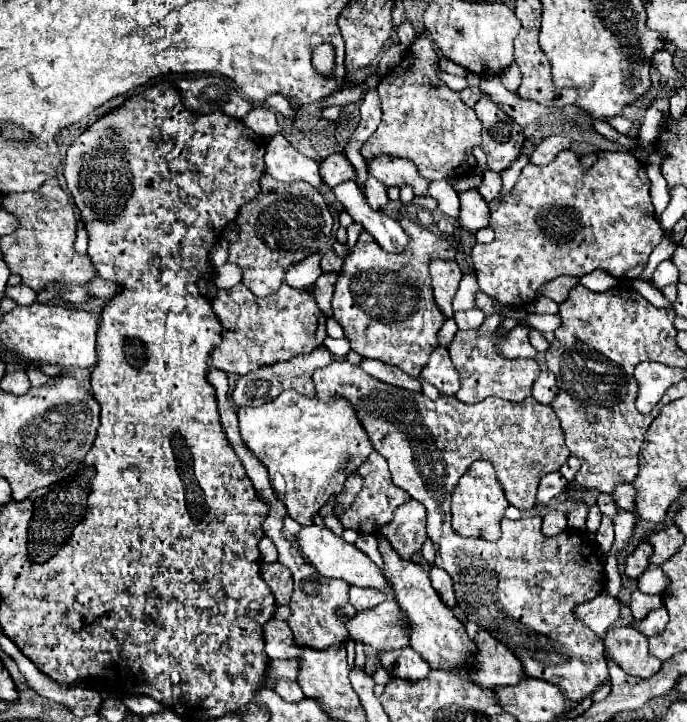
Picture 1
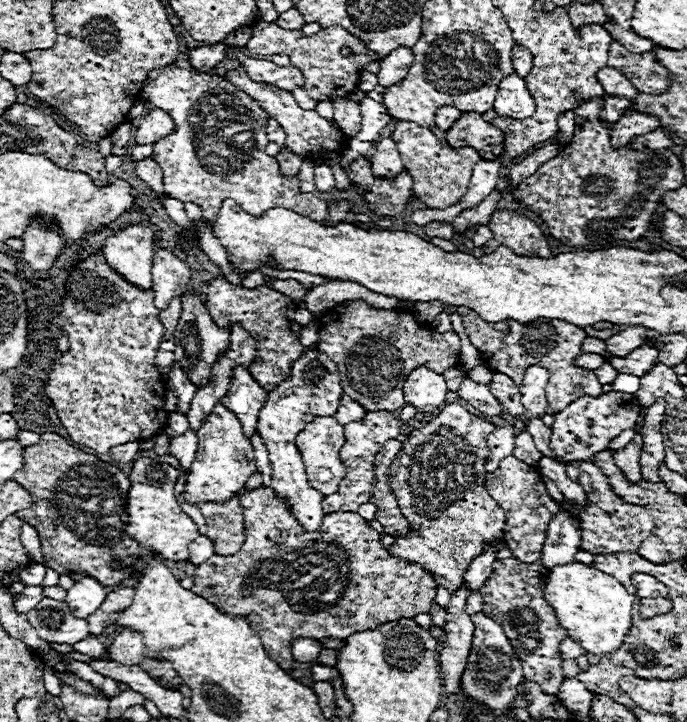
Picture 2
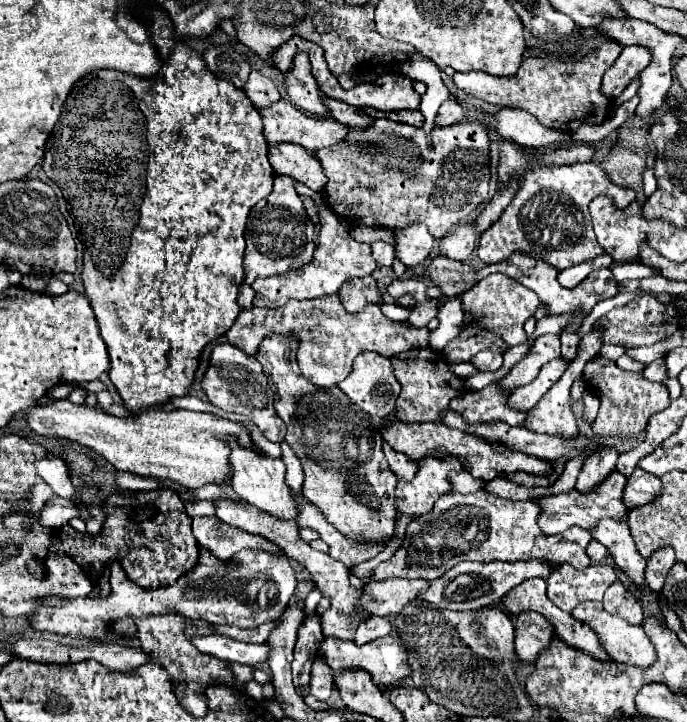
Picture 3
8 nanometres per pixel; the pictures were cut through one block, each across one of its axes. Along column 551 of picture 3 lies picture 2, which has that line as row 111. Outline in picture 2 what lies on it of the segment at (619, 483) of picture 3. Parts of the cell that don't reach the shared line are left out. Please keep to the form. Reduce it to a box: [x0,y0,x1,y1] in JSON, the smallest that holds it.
[494,74,536,118]

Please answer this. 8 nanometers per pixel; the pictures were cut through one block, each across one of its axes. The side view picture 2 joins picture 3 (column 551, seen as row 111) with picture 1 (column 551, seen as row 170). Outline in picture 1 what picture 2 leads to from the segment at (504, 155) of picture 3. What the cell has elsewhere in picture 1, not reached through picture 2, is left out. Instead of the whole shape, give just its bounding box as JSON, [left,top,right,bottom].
[472,150,662,308]

